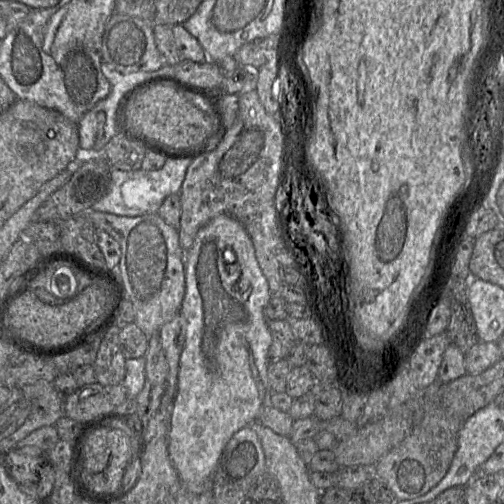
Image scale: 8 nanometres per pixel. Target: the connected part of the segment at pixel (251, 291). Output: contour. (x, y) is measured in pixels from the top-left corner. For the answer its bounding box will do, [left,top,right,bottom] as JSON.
[168,214,272,484]

